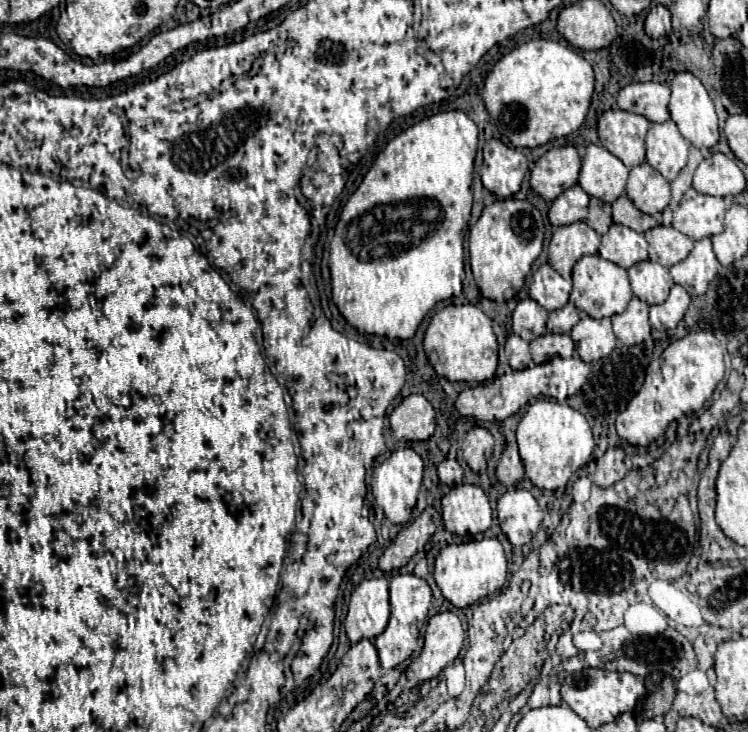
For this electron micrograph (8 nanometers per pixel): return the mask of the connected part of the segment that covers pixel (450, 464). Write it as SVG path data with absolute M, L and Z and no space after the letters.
M442 460L438 464L438 476L442 484L458 486L462 484L462 466L456 460Z

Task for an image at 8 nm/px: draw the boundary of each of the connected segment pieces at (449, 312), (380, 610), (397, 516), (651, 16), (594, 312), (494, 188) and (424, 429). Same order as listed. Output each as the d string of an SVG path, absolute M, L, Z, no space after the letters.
M450 304L438 310L428 324L424 350L434 370L450 382L484 382L494 376L498 364L498 342L492 332L492 320L472 304Z
M372 578L364 580L352 592L346 616L346 634L352 644L362 638L374 640L380 636L390 618L390 602L388 602L388 580Z
M402 448L392 452L390 458L386 458L372 474L372 494L376 498L376 504L384 510L386 518L392 524L406 524L412 516L412 508L416 506L418 492L422 486L422 472L424 472L424 462L422 458L412 450L412 448Z
M652 6L646 20L644 20L644 32L650 38L660 38L670 32L670 10L664 6Z
M598 254L584 256L576 262L574 272L572 272L572 282L574 282L574 290L570 294L570 302L578 310L586 312L590 318L610 318L614 314L620 314L624 312L624 308L628 306L632 298L628 272L614 262L600 258Z
M492 138L483 148L483 164L480 170L482 184L498 198L510 198L520 190L524 174L528 172L528 160L516 148Z
M410 394L390 414L390 426L398 440L428 440L434 434L434 408L422 394Z

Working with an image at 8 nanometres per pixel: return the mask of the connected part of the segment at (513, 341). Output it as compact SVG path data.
M512 334L506 340L506 356L510 360L512 370L524 370L524 368L532 366L532 356L530 356L528 342L520 340L520 336L516 336L516 334Z

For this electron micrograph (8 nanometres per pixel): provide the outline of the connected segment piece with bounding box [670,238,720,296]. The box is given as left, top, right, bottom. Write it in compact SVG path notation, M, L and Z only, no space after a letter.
M702 238L696 242L686 260L670 268L670 278L674 284L686 288L690 296L702 296L708 290L712 278L718 274L718 268L720 262L716 260L710 238Z

